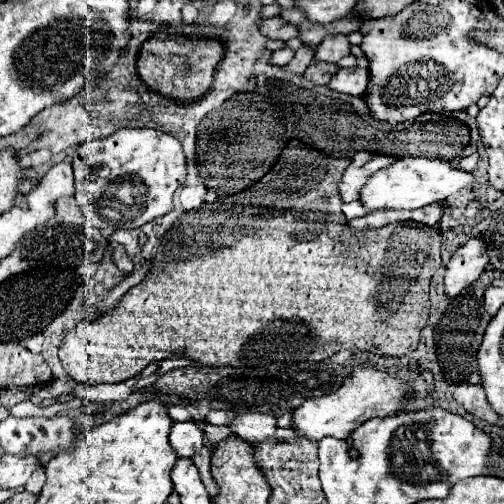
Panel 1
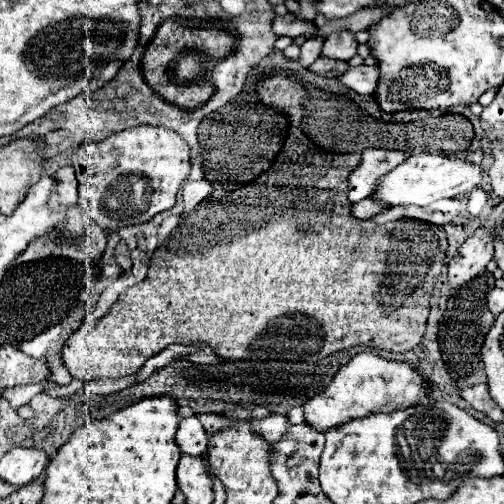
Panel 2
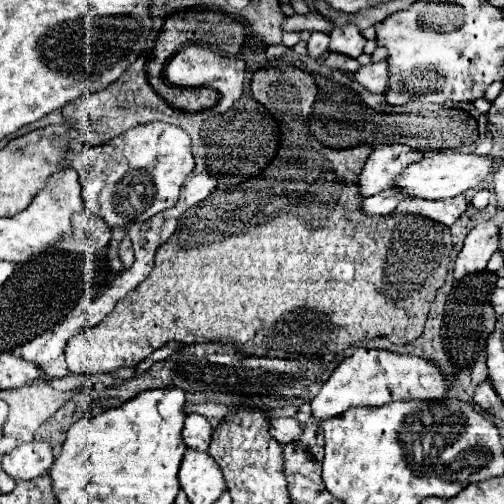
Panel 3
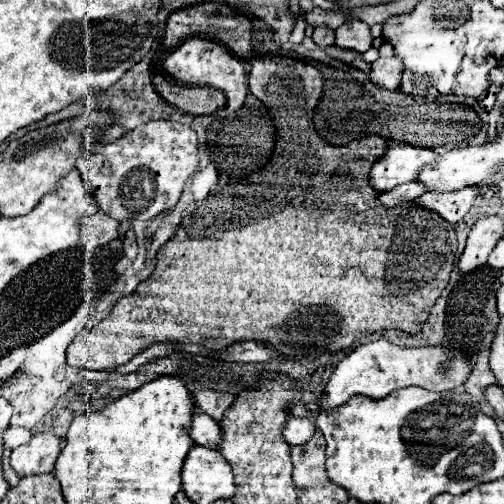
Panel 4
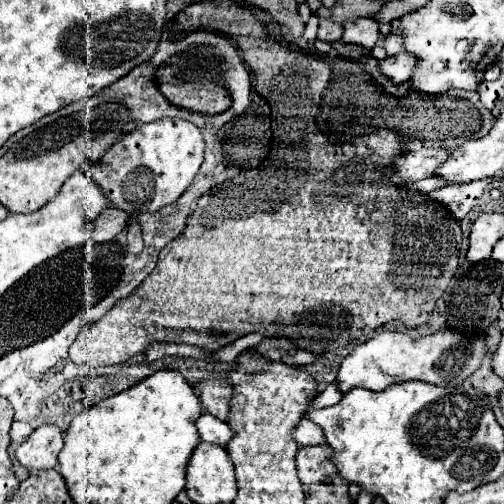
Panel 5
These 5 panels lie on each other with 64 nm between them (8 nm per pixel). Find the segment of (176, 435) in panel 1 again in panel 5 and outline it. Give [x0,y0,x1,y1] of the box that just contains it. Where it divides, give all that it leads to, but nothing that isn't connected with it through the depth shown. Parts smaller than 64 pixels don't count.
[196,412,234,446]

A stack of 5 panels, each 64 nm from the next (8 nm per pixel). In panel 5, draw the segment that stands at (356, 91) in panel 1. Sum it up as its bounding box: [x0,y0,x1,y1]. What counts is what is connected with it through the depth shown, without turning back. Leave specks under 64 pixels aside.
[378,52,416,84]

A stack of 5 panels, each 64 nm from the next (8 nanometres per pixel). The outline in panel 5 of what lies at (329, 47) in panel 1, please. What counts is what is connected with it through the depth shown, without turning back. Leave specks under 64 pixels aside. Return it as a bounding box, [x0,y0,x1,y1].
[340,18,378,50]

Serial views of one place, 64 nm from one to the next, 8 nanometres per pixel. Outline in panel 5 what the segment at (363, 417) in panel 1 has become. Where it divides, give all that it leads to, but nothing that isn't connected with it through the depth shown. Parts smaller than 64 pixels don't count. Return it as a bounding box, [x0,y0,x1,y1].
[336,330,484,394]

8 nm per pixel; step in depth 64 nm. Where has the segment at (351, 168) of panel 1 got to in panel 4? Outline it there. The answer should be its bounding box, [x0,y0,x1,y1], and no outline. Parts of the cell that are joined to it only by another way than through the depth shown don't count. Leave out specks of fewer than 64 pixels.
[368,144,436,192]

